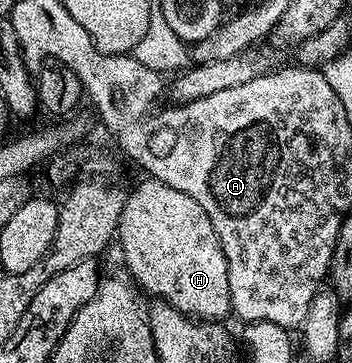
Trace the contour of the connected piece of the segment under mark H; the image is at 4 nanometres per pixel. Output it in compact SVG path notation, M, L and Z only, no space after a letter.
M151 177L143 181L128 191L122 205L118 247L120 243L127 274L141 292L149 291L183 315L197 321L227 320L232 311L230 281L226 257L210 217L194 197Z

